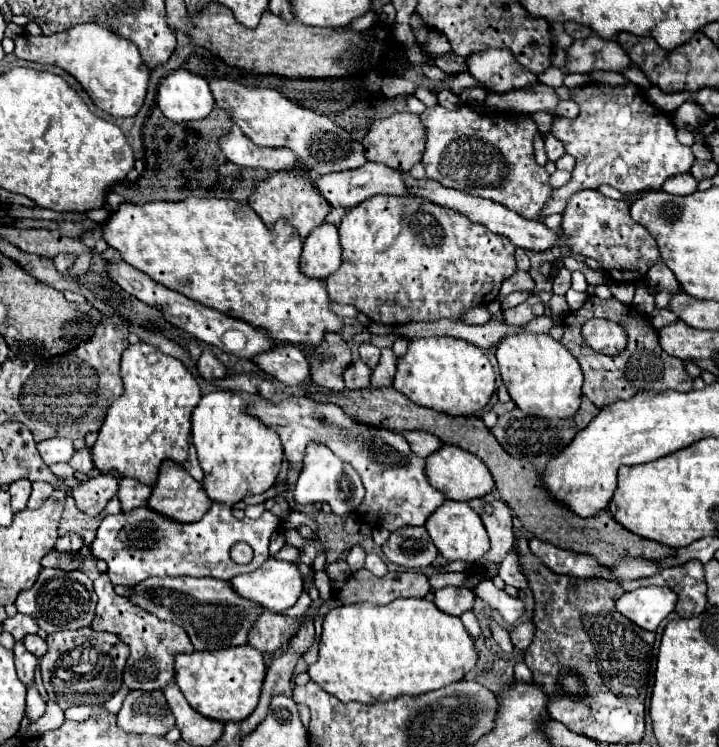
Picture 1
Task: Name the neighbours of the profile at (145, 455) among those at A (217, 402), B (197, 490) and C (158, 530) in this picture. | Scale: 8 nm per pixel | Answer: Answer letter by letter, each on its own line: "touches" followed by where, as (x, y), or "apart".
A: touches (190, 417)
B: touches (161, 464)
C: apart

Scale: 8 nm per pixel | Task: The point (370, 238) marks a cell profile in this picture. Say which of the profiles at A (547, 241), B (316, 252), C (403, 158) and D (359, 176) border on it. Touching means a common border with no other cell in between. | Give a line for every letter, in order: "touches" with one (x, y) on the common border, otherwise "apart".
A: touches (466, 216)
B: touches (340, 255)
C: apart
D: touches (379, 194)

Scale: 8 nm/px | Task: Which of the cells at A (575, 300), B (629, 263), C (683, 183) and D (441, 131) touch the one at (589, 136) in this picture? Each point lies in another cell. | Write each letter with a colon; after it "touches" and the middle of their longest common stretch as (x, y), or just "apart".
A: apart
B: touches (575, 193)
C: touches (673, 175)
D: touches (546, 203)

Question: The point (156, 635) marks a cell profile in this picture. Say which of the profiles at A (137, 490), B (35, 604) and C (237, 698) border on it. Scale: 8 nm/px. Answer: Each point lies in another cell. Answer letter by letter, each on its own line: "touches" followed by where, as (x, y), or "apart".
A: apart
B: touches (96, 603)
C: touches (174, 661)

